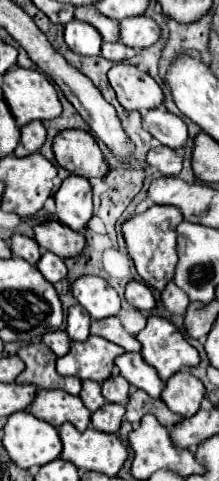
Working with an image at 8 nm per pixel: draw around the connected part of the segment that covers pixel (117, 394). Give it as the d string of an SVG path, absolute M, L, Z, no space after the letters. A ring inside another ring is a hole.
M122 375L116 377L108 377L102 383L102 395L106 397L106 401L110 403L126 403L128 401L128 381L124 381Z

